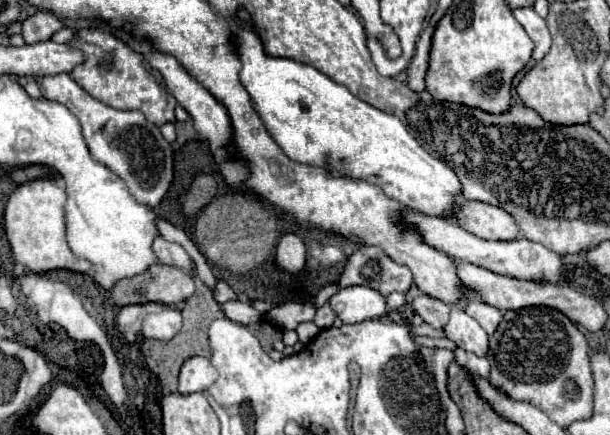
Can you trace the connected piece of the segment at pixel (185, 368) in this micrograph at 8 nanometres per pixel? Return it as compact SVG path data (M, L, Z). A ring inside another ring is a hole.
M190 357L184 361L180 369L178 393L188 395L196 391L206 391L216 381L216 369L212 367L208 357Z

